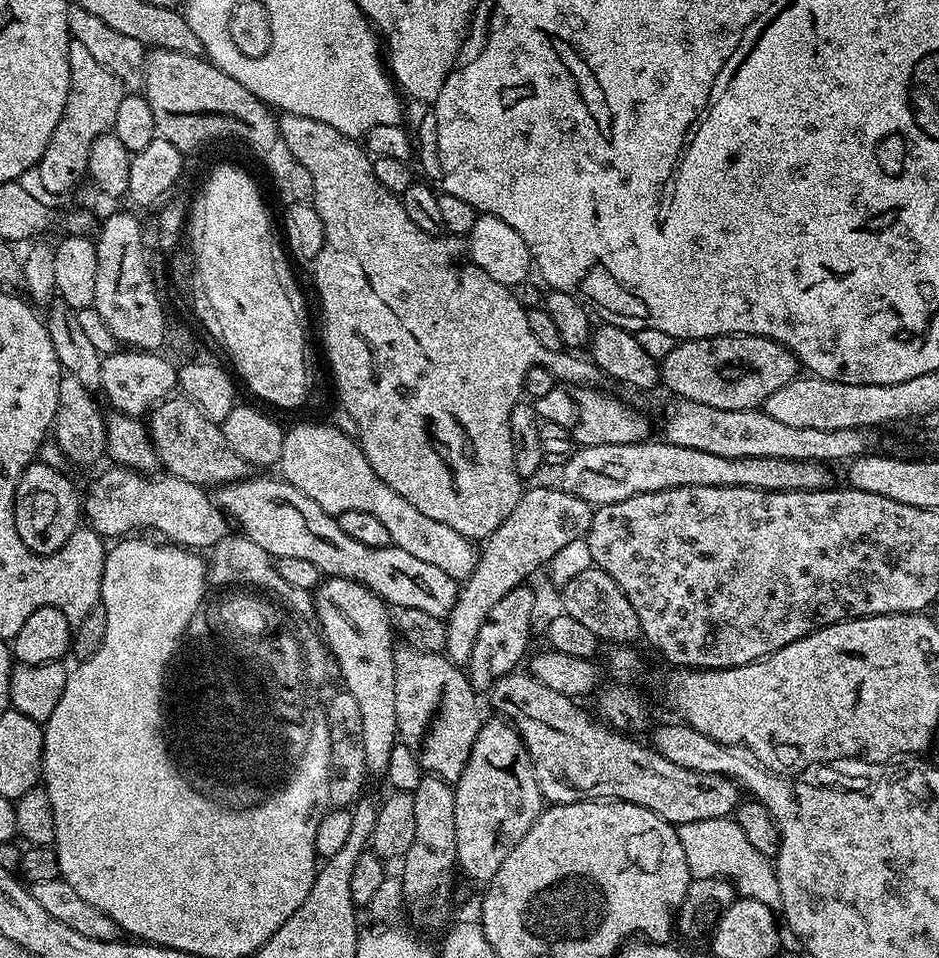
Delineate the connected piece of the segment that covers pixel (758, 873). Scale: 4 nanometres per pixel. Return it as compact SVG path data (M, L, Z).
M735 819L686 822L677 827L676 833L678 842L682 842L682 851L686 854L686 866L692 871L693 877L728 880L741 897L763 904L779 901L775 863L750 846L750 841L746 839L746 834L742 834Z

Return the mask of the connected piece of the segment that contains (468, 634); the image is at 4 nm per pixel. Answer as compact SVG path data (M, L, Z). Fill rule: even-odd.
M560 486L554 488L532 488L521 495L518 506L494 530L487 540L483 541L478 552L476 568L470 578L463 581L461 590L456 596L456 605L446 617L448 629L444 652L449 660L461 666L467 665L470 650L474 650L474 638L482 630L482 622L490 610L502 602L510 590L521 587L527 576L543 569L566 542L581 539L587 533L592 521L593 505L582 498L566 493Z

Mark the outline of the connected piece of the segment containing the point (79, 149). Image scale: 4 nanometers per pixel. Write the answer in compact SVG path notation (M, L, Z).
M69 39L68 61L70 90L66 106L62 110L62 118L58 118L58 126L54 126L54 134L50 134L50 142L38 165L46 190L57 194L70 191L80 179L87 177L88 161L94 156L92 147L99 136L107 137L111 133L118 106L126 95L124 83L114 78L114 74L110 74L106 66L101 66L88 53L86 46L82 46L82 42Z

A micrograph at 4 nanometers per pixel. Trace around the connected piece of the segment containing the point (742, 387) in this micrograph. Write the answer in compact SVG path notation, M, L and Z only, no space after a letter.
M711 336L710 338L702 338L701 340L682 340L674 346L674 350L670 350L670 354L666 354L664 360L659 361L659 366L660 384L663 387L668 387L672 391L671 395L673 397L689 400L690 402L702 402L702 406L714 406L718 410L759 409L763 405L764 400L770 398L770 394L774 394L774 390L782 390L782 386L786 386L790 381L797 379L799 372L796 371L801 371L802 368L796 355L786 345L779 344L777 340L771 340L765 336Z

